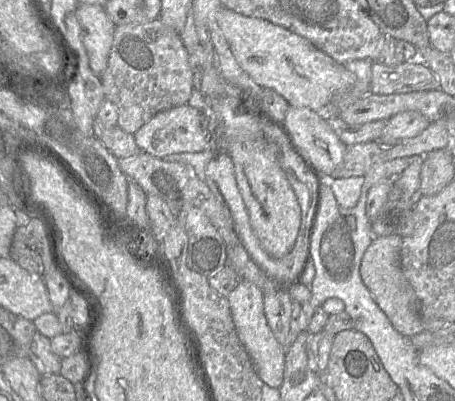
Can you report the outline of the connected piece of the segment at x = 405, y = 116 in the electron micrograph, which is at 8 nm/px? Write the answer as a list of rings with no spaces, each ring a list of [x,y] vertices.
[[[416,111],[397,114],[387,120],[382,136],[377,141],[410,139],[429,127],[431,122]]]

